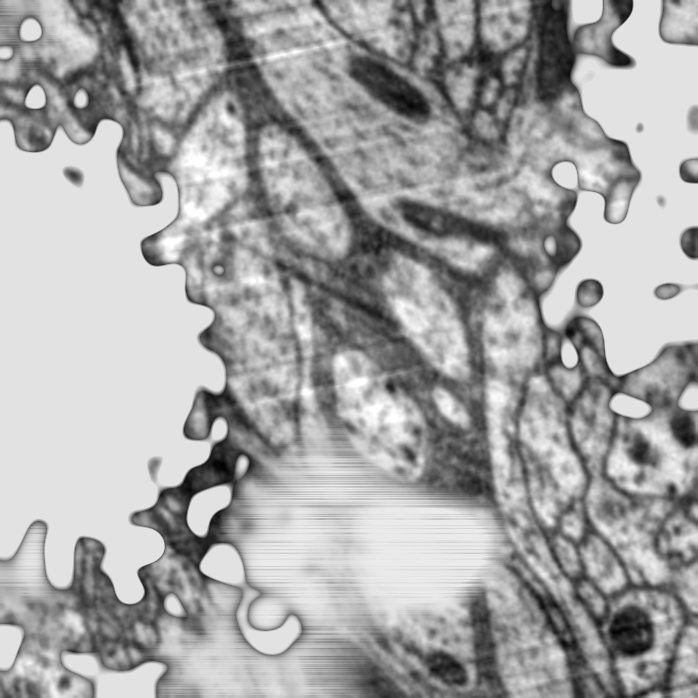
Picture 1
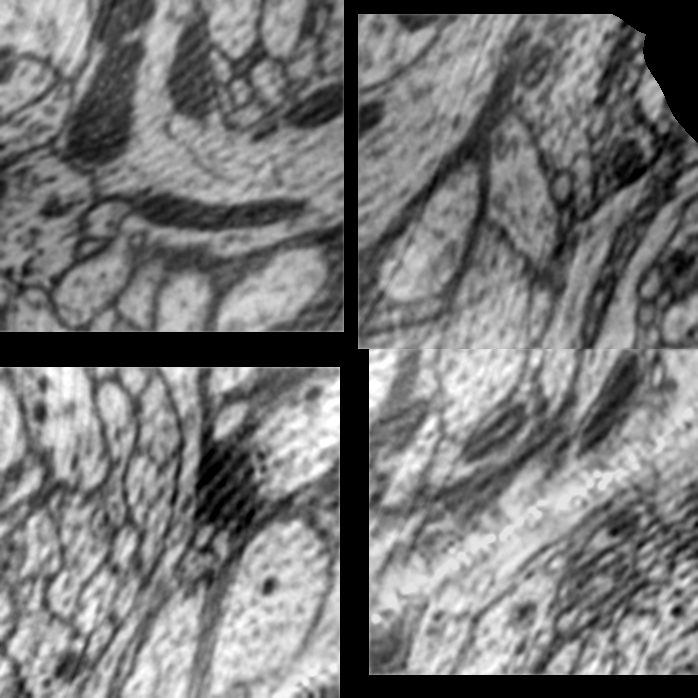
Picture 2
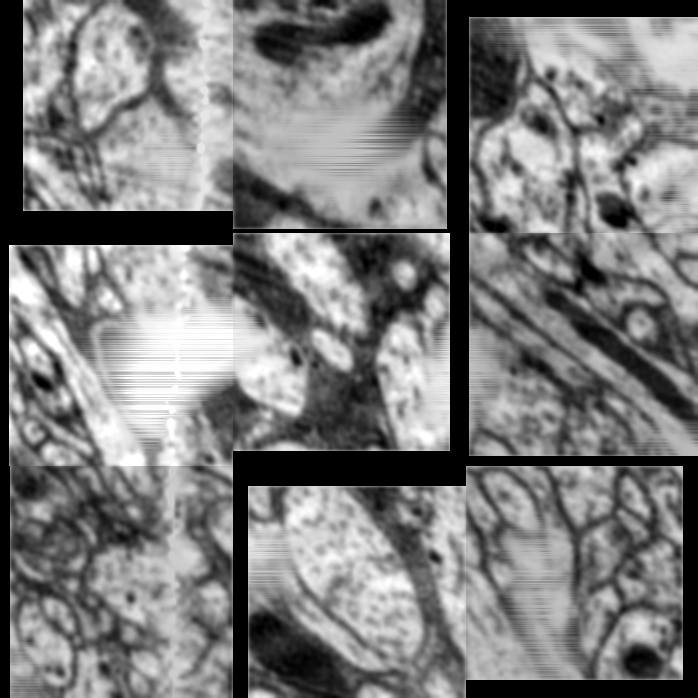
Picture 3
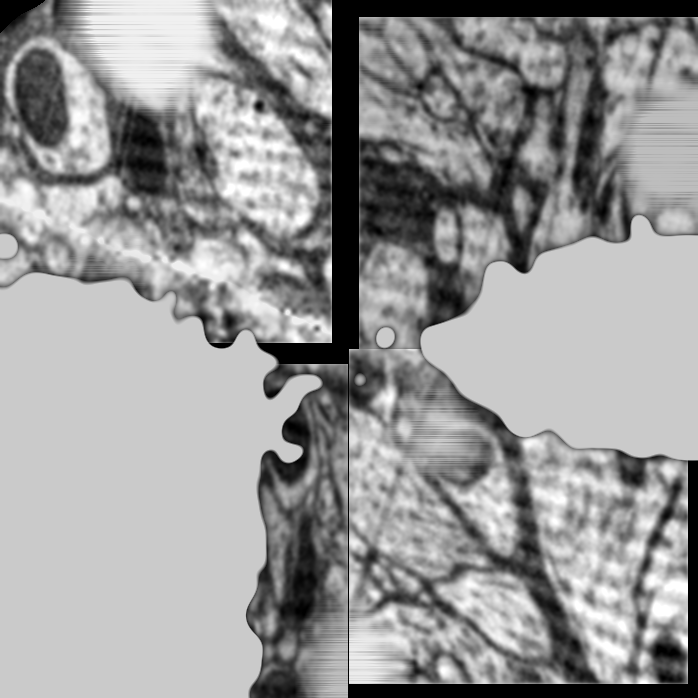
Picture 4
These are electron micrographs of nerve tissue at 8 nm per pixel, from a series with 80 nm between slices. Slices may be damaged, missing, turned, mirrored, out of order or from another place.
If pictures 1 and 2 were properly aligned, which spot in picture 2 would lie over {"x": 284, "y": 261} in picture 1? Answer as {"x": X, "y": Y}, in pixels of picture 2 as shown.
{"x": 454, "y": 303}

